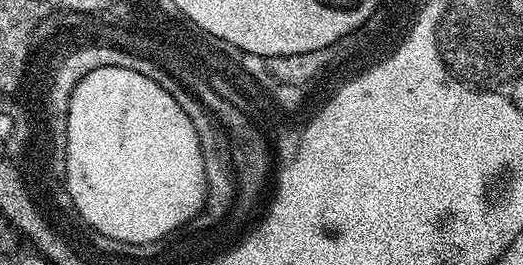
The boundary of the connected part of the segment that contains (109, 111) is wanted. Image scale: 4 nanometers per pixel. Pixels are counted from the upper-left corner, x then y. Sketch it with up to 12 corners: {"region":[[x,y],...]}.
{"region":[[131,65],[72,90],[65,179],[102,236],[200,206],[193,118]]}

